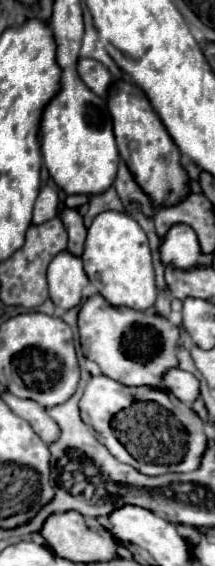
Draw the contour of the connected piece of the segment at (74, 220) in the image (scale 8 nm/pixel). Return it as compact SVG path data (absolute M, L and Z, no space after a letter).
M61 208L59 210L59 218L69 234L69 244L67 244L67 250L75 256L81 256L83 252L83 240L87 236L87 228L83 224L83 218L81 214L77 212L77 208Z

